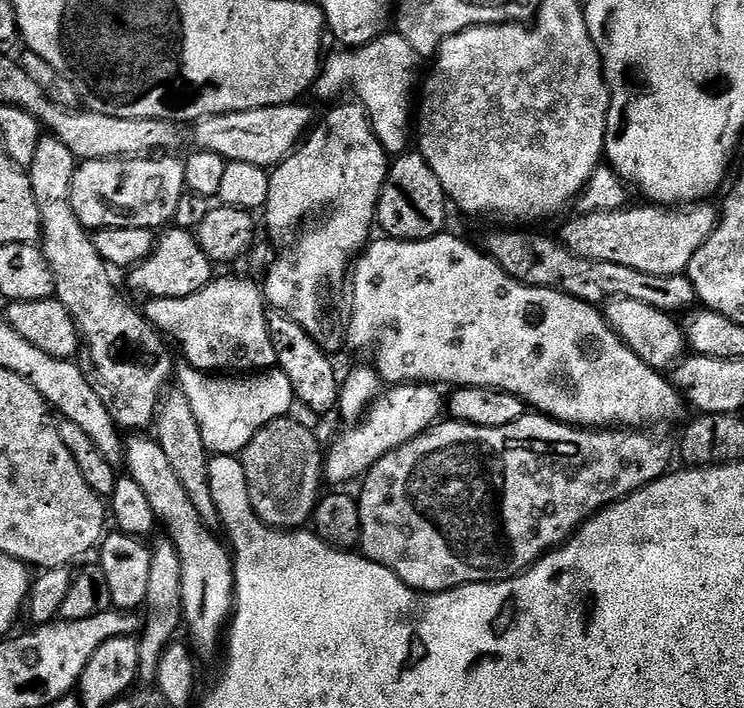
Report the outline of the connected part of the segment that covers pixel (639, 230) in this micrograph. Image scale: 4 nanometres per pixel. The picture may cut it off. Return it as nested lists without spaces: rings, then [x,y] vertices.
[[[697,202],[683,206],[644,206],[648,208],[632,208],[626,206],[614,212],[589,212],[581,215],[581,220],[568,224],[558,234],[570,254],[580,259],[592,259],[594,262],[612,262],[619,266],[628,266],[631,270],[642,274],[670,276],[687,273],[690,258],[710,238],[718,223],[718,212],[711,208],[711,203]]]

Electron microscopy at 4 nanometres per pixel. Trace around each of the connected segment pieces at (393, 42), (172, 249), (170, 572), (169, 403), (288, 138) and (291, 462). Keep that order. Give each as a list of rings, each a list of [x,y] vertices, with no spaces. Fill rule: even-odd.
[[[385,34],[368,44],[362,44],[355,50],[340,50],[332,57],[323,61],[320,74],[316,78],[314,92],[317,92],[322,99],[327,102],[335,101],[343,94],[347,88],[353,88],[356,91],[355,99],[364,105],[365,112],[368,113],[368,119],[372,121],[372,128],[376,131],[376,137],[384,147],[385,152],[389,154],[403,154],[409,151],[408,144],[408,95],[412,92],[412,87],[417,87],[418,76],[416,80],[416,63],[418,57],[416,51],[399,34]]]
[[[168,226],[159,233],[156,247],[151,254],[135,268],[127,273],[128,284],[144,298],[186,298],[190,294],[198,294],[214,278],[214,265],[206,254],[202,254],[202,246],[198,246],[195,231],[186,228]]]
[[[160,534],[151,541],[152,557],[150,558],[150,579],[146,581],[146,598],[144,603],[147,611],[152,611],[142,620],[138,632],[138,658],[140,659],[139,675],[155,681],[158,662],[169,644],[177,639],[176,631],[182,628],[182,609],[180,607],[180,582],[182,580],[182,562],[178,558],[178,550],[174,542],[166,534]]]
[[[172,390],[165,395],[159,413],[154,421],[154,438],[162,446],[170,466],[178,482],[182,482],[190,502],[194,502],[194,510],[198,510],[198,518],[207,528],[213,530],[221,527],[220,515],[214,506],[214,494],[210,494],[210,459],[209,450],[203,445],[198,421],[190,408],[189,399],[179,390]]]
[[[304,102],[266,106],[258,110],[207,116],[191,125],[192,140],[202,152],[213,152],[229,162],[250,162],[250,166],[273,169],[296,151],[313,127],[314,116]]]
[[[283,418],[262,426],[253,436],[253,440],[245,446],[240,461],[246,474],[246,486],[250,490],[252,510],[258,519],[269,528],[277,530],[300,530],[311,521],[312,512],[322,495],[322,473],[324,470],[325,453],[320,452],[320,444],[316,436],[304,424],[293,418]]]

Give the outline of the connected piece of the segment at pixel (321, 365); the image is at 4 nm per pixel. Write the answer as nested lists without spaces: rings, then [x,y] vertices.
[[[281,312],[271,313],[268,329],[274,342],[278,368],[289,378],[295,399],[301,405],[310,406],[310,410],[318,414],[324,414],[331,408],[333,411],[340,403],[342,383],[341,377],[336,377],[336,368],[332,365],[333,357],[321,350],[314,342],[314,338],[310,338],[310,334],[306,334],[306,330],[302,330],[298,322],[286,318]]]

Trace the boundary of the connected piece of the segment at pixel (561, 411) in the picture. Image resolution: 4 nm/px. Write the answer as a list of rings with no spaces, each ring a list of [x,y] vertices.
[[[441,234],[429,240],[376,238],[354,261],[354,267],[350,272],[350,311],[346,316],[346,344],[356,352],[376,348],[374,367],[385,385],[452,384],[451,386],[456,388],[496,388],[499,392],[514,394],[519,400],[524,401],[529,409],[535,410],[541,416],[549,416],[550,419],[558,420],[561,424],[570,424],[573,428],[589,430],[604,430],[609,426],[615,426],[620,430],[648,430],[653,427],[651,424],[668,424],[671,420],[679,418],[680,411],[686,408],[686,404],[671,379],[657,369],[646,366],[646,362],[642,362],[638,354],[629,350],[604,319],[603,311],[597,305],[568,296],[556,287],[542,288],[520,284],[508,276],[498,262],[480,248],[478,250],[466,241],[448,235]]]

